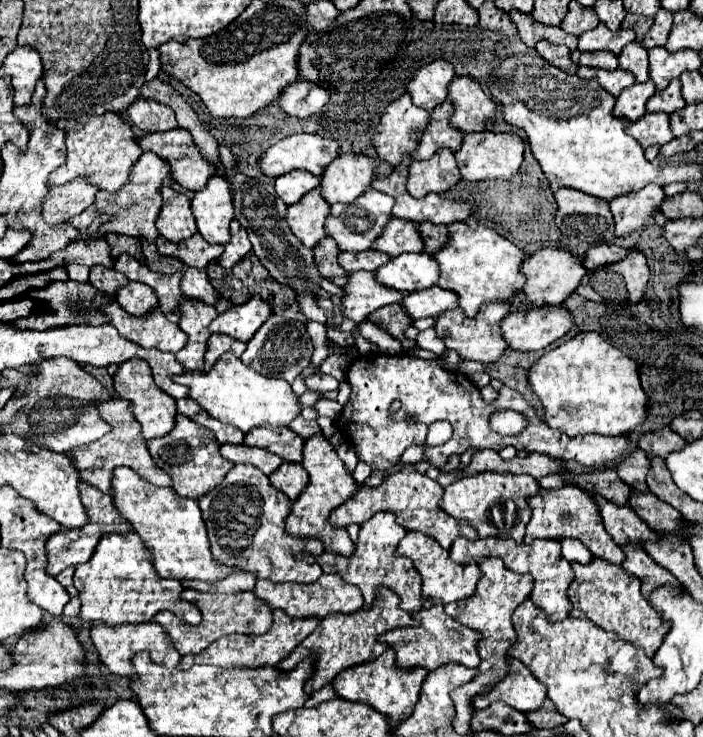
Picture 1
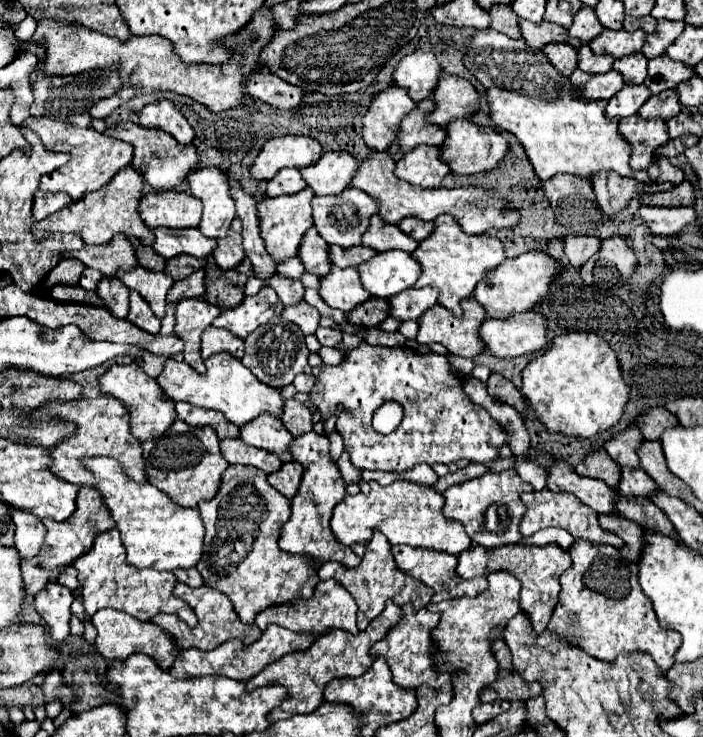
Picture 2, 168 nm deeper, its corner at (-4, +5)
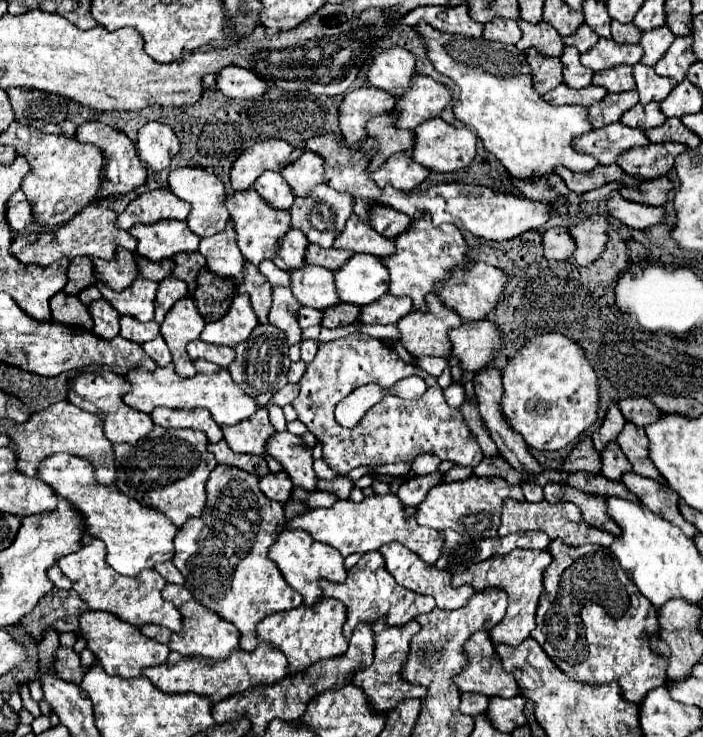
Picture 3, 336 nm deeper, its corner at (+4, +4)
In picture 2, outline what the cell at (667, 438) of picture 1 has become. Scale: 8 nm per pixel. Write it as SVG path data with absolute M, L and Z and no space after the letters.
M656 407L656 409L648 409L644 415L640 415L638 421L636 421L636 425L638 425L638 429L642 431L642 435L644 435L646 441L658 441L660 435L662 435L666 429L676 427L676 425L680 425L680 423L678 423L678 419L676 419L672 413L668 413L664 407Z

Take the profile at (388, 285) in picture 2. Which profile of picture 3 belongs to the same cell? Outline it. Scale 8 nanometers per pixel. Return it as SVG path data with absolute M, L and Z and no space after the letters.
M354 254L334 272L334 284L340 302L366 306L388 292L388 270L376 256Z

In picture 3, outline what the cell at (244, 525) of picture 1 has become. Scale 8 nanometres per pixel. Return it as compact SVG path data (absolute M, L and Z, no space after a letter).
M216 466L206 482L206 492L208 492L208 502L204 514L200 518L190 518L174 538L176 554L172 562L184 574L186 578L184 586L192 592L192 596L202 606L216 612L222 620L232 622L240 630L238 648L244 652L252 652L258 644L256 624L260 620L276 612L298 608L302 604L302 596L284 582L280 570L268 558L270 546L276 542L278 534L284 530L286 524L284 506L280 502L266 498L260 492L256 476L232 466Z

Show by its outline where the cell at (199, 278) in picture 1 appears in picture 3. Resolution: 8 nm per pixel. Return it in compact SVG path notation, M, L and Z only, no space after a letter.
M174 276L164 278L164 280L158 284L158 290L156 290L156 302L154 302L154 306L156 306L156 316L154 316L154 320L156 320L158 324L162 324L166 312L174 306L176 300L180 300L180 298L186 296L186 294L188 294L186 282L180 282L180 280L174 278Z

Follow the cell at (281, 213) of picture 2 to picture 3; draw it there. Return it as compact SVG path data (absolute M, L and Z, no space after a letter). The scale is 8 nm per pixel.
M252 188L246 192L236 192L236 194L228 196L224 204L234 222L234 230L238 236L236 242L238 242L242 256L248 262L252 262L254 266L258 266L266 258L272 258L272 254L276 252L276 246L278 246L278 240L290 230L290 214L286 210L282 210L282 212L272 210L266 202L262 202L262 198Z

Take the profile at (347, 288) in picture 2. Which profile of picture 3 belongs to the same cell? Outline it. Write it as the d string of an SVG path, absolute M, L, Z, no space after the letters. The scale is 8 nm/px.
M304 264L302 268L288 270L288 274L290 274L290 290L302 306L324 310L340 302L336 298L336 288L330 270L324 270L322 266Z

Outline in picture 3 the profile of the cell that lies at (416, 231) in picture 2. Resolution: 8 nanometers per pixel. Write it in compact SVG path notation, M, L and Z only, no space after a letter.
M372 204L370 208L370 218L368 224L382 236L386 238L396 238L398 234L402 234L408 226L410 226L410 218L398 210L392 210L392 206L384 206L384 204Z

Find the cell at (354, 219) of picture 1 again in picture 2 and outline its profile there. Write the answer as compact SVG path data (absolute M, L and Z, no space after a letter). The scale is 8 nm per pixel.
M350 187L334 197L314 197L312 209L314 209L314 225L326 243L352 247L362 243L362 235L370 227L370 217L378 213L378 201L364 191Z

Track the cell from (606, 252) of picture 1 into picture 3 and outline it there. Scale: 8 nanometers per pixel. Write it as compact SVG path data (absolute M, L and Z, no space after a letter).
M554 226L554 228L548 228L542 232L542 248L544 248L546 258L566 260L572 256L574 242L568 238L566 228Z

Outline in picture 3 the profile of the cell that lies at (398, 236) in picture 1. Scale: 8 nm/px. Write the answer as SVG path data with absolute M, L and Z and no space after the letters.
M354 214L348 218L340 236L336 236L334 248L346 248L352 252L372 254L372 256L390 256L396 252L394 242L376 234L366 222L360 222Z

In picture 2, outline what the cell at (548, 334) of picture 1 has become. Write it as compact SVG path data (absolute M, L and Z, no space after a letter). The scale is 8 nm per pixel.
M536 311L516 313L506 319L486 319L480 337L496 357L520 357L546 347L548 319Z

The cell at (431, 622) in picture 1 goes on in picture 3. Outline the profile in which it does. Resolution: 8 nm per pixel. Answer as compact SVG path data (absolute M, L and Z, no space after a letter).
M410 620L404 626L386 626L386 622L374 622L374 662L372 666L354 674L352 684L362 688L368 702L372 704L376 714L388 714L396 708L396 704L404 698L424 698L424 686L412 686L400 678L400 670L404 666L404 656L408 656L408 646L414 634L420 632L420 624Z

